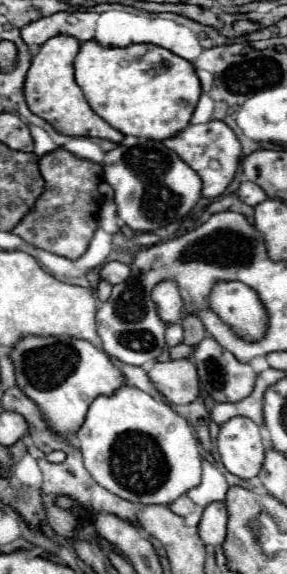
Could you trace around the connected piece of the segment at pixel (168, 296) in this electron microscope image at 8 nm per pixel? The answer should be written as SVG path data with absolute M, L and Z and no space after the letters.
M161 281L153 287L151 293L155 305L157 305L157 315L165 325L173 325L181 321L183 317L183 301L179 295L179 287L173 281Z

